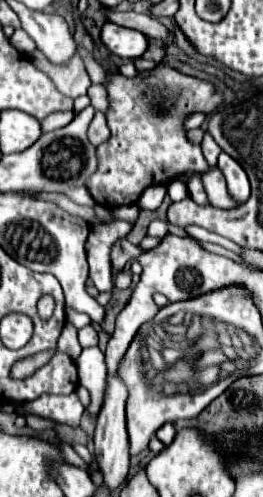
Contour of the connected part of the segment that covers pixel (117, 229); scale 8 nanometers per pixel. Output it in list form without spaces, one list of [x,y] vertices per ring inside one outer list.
[[[112,221],[104,225],[92,225],[86,253],[90,263],[90,279],[98,291],[112,291],[112,263],[110,263],[110,249],[112,245],[130,233],[132,225],[124,221]]]

